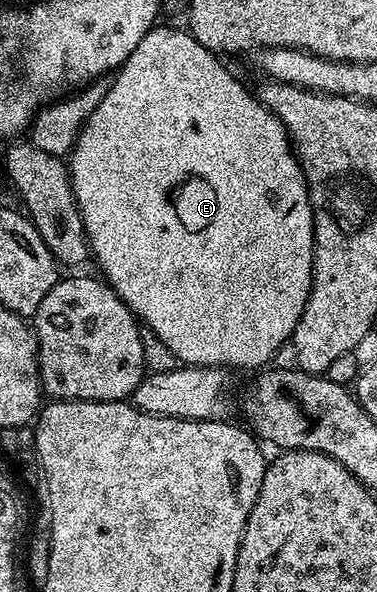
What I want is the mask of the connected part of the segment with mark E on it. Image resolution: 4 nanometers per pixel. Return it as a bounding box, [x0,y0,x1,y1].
[67,25,313,369]

